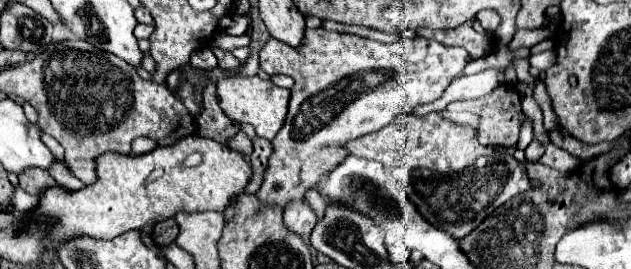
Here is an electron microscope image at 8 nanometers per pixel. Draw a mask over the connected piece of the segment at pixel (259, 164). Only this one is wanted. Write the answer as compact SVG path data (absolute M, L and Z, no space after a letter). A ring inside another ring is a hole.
M254 137L254 151L252 151L252 155L250 155L250 161L252 161L252 167L254 167L254 175L252 175L252 183L248 183L246 193L258 191L258 187L260 187L260 183L262 183L264 179L264 169L266 169L266 165L268 165L270 153L272 153L272 143L270 143L268 139L258 139L258 137Z

